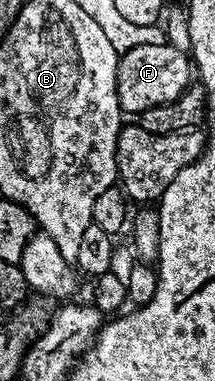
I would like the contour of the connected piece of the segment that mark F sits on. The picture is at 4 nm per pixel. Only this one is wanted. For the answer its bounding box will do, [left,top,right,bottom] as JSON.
[118,44,196,114]

